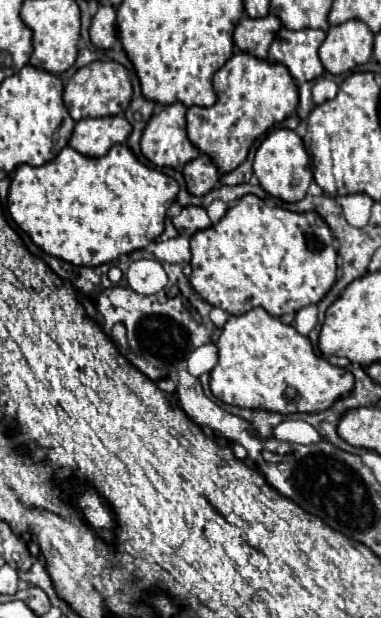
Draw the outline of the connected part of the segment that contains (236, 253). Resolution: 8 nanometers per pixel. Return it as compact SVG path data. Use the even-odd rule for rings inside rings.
M245 195L241 197L237 203L233 203L227 213L223 215L223 219L215 225L211 225L209 229L203 229L203 231L197 231L193 237L191 237L191 285L193 289L207 301L211 303L213 307L221 307L223 311L227 311L229 315L243 315L247 311L251 311L253 307L263 307L267 313L271 313L273 317L281 317L285 313L297 313L299 309L311 305L311 303L319 303L325 293L331 289L331 285L335 283L335 271L337 271L337 251L333 247L333 235L331 235L331 229L327 227L325 219L315 213L315 211L309 211L309 213L293 213L293 211L287 211L287 209L281 209L281 207L269 207L263 199L259 199L257 195Z

